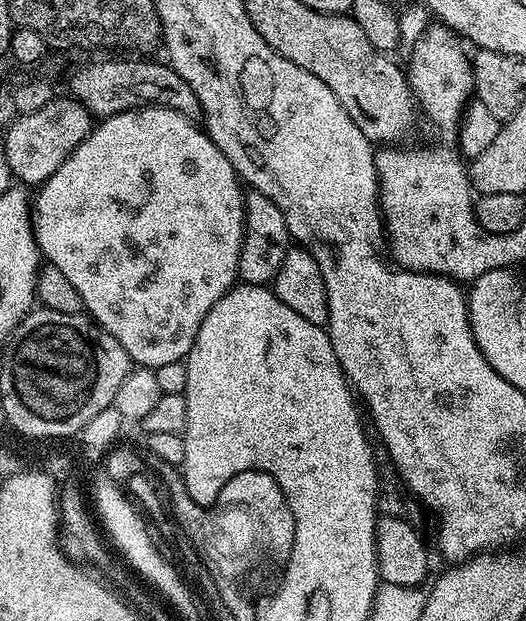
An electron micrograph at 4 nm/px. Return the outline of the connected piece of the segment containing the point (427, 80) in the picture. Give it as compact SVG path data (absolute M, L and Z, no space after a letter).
M439 22L429 23L428 28L415 44L411 45L412 57L406 63L408 85L421 113L424 112L444 132L455 133L474 96L472 62L465 45L453 29Z

